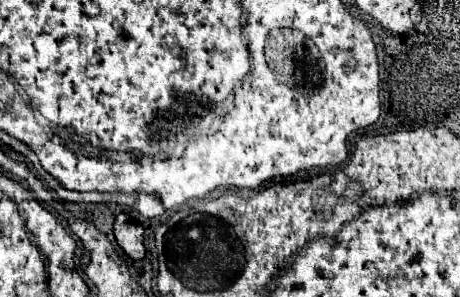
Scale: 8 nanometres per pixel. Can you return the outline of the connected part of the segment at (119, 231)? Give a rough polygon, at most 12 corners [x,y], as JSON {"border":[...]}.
{"border":[[128,214],[114,220],[114,236],[132,258],[144,258],[144,226]]}

